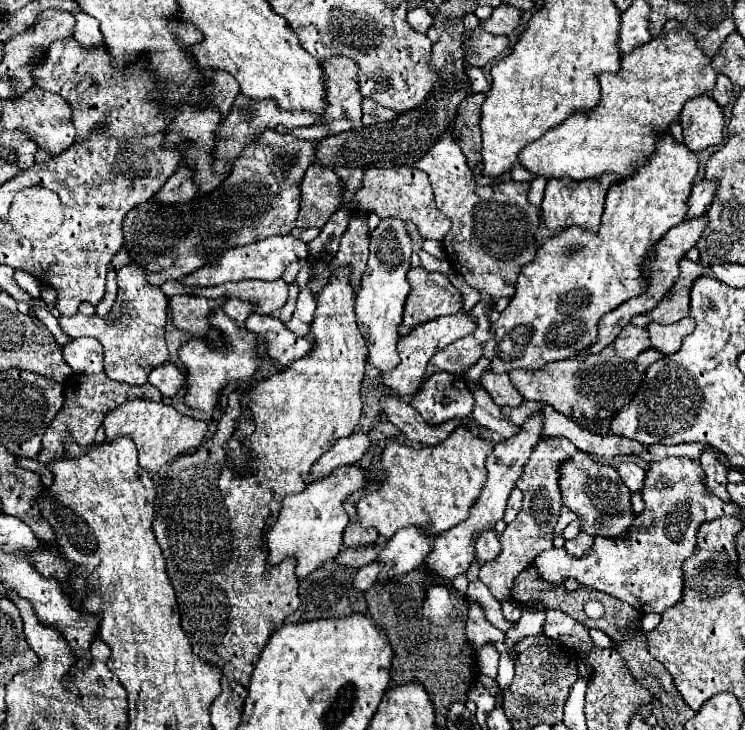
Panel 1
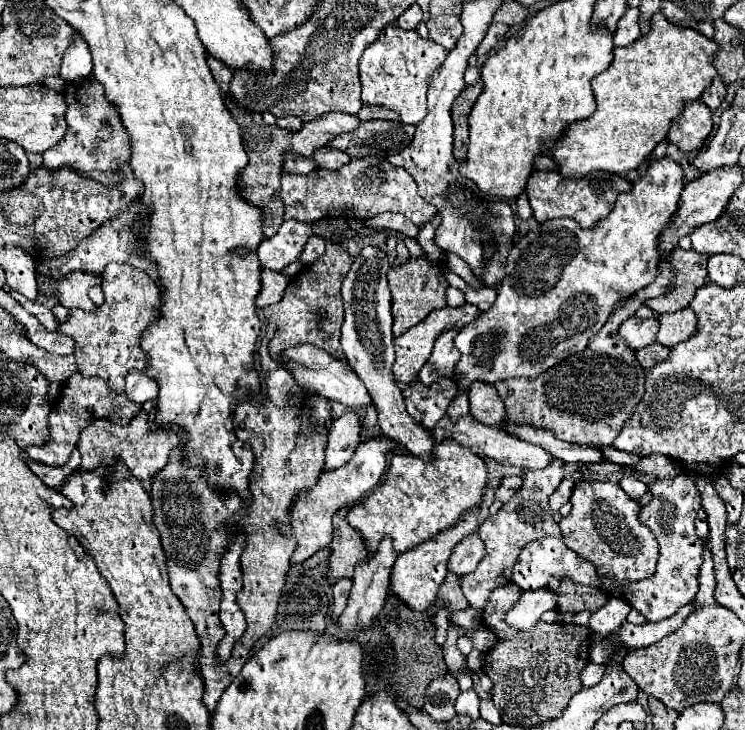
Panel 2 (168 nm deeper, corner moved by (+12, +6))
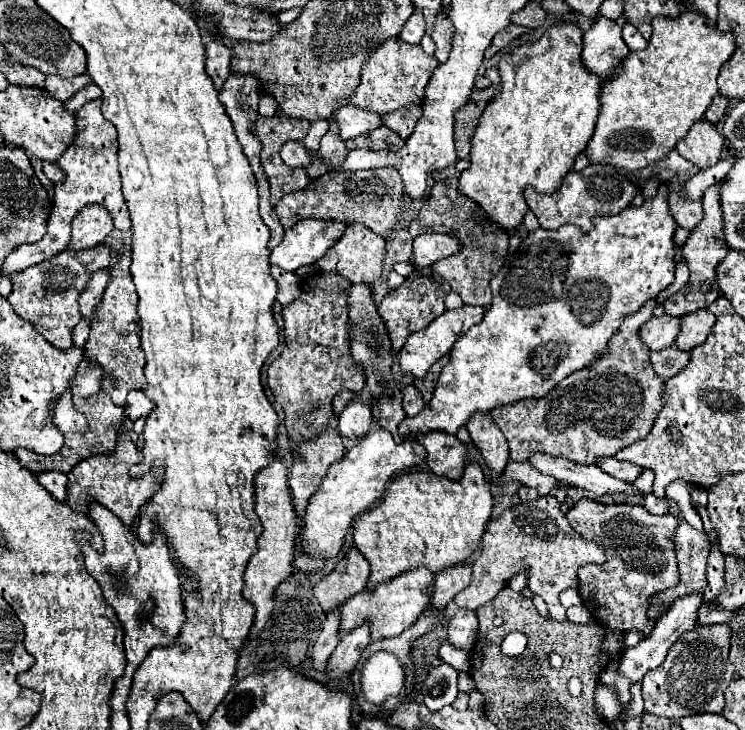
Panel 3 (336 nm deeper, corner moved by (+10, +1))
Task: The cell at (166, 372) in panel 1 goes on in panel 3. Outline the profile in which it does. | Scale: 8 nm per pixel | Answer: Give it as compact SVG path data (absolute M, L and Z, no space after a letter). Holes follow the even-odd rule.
M132 390L126 398L126 416L134 422L140 416L148 416L154 408L154 402L144 394L144 390Z

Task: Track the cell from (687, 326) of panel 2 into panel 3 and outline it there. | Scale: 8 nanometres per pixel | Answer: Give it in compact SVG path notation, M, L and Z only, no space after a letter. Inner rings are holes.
M696 310L696 312L690 312L690 314L682 316L680 322L682 322L682 332L678 332L676 346L680 350L688 352L708 338L716 318L708 310Z

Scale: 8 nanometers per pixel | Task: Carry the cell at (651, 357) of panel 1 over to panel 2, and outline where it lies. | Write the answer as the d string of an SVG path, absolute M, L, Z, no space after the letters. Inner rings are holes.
M652 343L652 345L636 351L636 357L638 357L638 361L640 361L640 365L642 365L644 369L650 369L650 367L654 367L656 363L666 361L668 355L670 355L670 349L664 347L664 345L658 345L658 343Z

